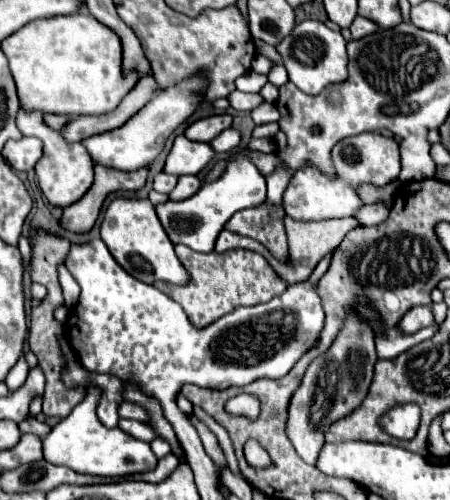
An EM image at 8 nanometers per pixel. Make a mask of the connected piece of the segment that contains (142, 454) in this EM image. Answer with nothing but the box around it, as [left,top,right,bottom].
[44,389,158,477]

